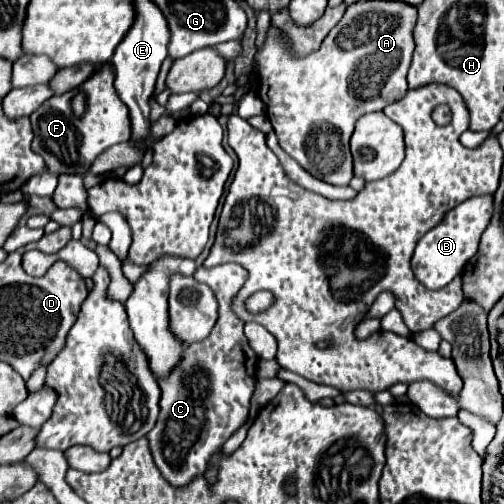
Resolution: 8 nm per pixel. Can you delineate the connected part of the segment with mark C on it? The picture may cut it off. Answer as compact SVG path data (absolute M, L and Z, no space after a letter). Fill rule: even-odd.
M220 264L214 268L200 266L194 278L212 288L220 316L210 336L186 346L182 360L166 378L158 380L162 390L160 414L146 436L154 464L174 486L184 486L194 476L202 474L212 454L222 448L238 426L244 424L256 386L258 356L244 336L244 324L230 310L230 302L248 280L248 272L240 264Z

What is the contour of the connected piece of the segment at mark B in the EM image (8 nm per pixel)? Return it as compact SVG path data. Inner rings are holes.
M476 196L452 208L438 226L426 232L416 244L412 256L412 272L414 276L430 290L440 290L450 284L462 270L464 264L476 254L482 232L488 226L488 218L492 216L492 196Z

